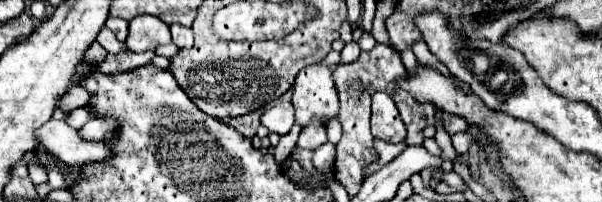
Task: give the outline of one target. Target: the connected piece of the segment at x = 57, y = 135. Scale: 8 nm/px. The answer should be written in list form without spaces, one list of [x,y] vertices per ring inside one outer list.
[[[64,119],[46,121],[36,129],[36,137],[40,145],[74,169],[82,169],[88,163],[108,161],[112,157],[112,147],[106,141],[82,139],[80,131],[70,127]]]

